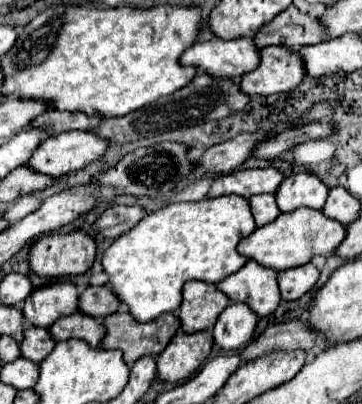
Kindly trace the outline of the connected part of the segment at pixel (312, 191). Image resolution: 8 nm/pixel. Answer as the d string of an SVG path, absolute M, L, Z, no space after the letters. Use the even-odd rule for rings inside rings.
M293 173L291 177L285 177L275 193L277 207L283 213L289 213L299 207L311 207L321 209L327 199L329 189L325 183L313 175L313 173Z

